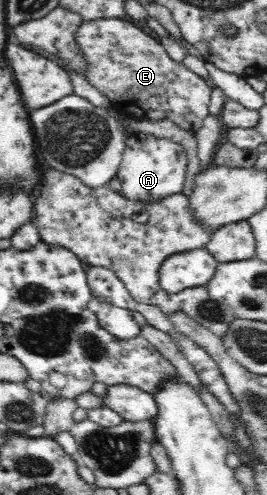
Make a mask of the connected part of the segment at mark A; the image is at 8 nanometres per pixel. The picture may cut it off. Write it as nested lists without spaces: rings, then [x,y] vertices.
[[[137,132],[125,138],[125,149],[117,172],[123,196],[136,202],[156,204],[172,194],[182,194],[188,158],[186,150],[178,143],[158,138],[152,134]]]

